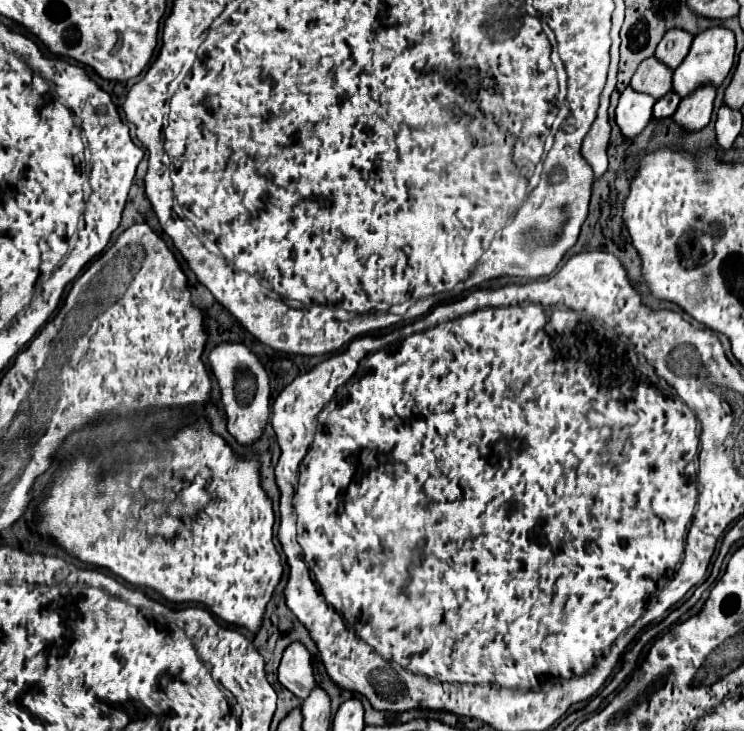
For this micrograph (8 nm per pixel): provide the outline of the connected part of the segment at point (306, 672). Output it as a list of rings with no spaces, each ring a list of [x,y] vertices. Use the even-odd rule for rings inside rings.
[[[292,643],[284,651],[284,657],[278,667],[278,681],[300,701],[304,701],[316,687],[316,681],[312,677],[310,653],[302,643]]]

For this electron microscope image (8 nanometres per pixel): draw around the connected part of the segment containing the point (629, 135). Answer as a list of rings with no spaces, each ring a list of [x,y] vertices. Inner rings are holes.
[[[626,89],[616,107],[616,125],[626,141],[634,139],[644,131],[648,121],[652,119],[652,97],[642,97],[642,93],[634,93],[634,89]]]

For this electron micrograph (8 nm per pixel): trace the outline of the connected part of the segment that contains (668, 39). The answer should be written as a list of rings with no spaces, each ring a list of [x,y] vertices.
[[[672,29],[658,43],[656,59],[674,71],[684,61],[684,57],[688,55],[690,43],[692,43],[690,33],[682,33],[682,29]]]

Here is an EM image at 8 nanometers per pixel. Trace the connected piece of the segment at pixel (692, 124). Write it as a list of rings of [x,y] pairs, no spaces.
[[[700,89],[698,93],[692,93],[690,97],[682,99],[676,113],[672,115],[674,123],[688,133],[704,129],[710,123],[714,97],[716,97],[714,89]]]

